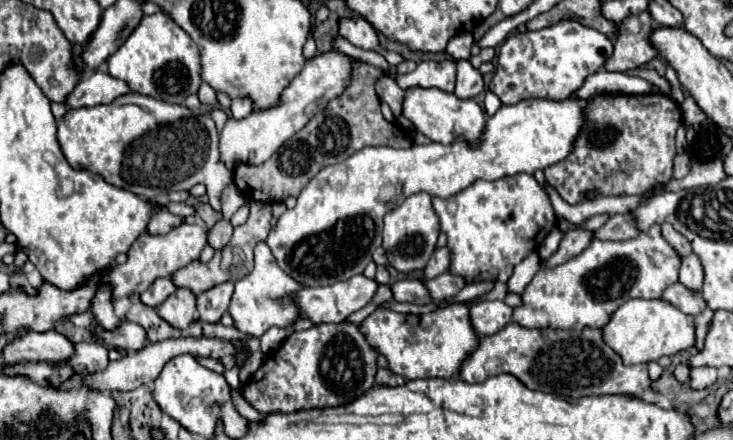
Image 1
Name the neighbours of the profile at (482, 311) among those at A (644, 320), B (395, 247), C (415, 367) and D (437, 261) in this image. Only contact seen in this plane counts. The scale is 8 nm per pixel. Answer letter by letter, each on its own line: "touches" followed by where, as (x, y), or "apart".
A: apart
B: apart
C: touches (472, 325)
D: apart

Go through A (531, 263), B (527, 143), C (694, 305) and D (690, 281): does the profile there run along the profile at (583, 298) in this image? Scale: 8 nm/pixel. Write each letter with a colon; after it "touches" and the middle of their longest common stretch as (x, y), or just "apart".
A: touches (531, 279)
B: apart
C: touches (667, 287)
D: touches (679, 269)

